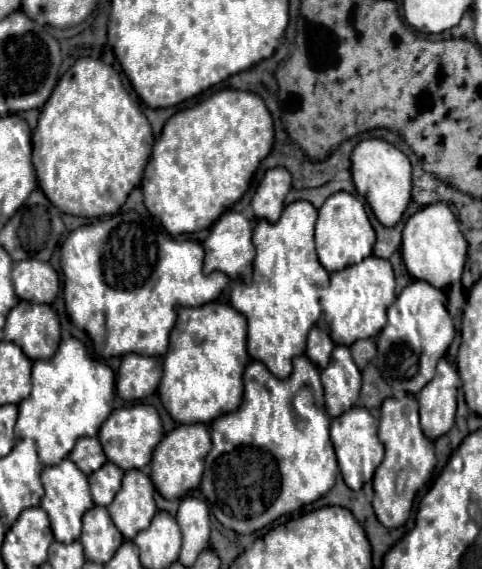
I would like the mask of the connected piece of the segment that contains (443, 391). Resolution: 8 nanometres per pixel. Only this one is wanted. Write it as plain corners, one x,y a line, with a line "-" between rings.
441,358
435,378
417,396
423,434
431,440
447,434
455,420
457,410
459,372
449,360

